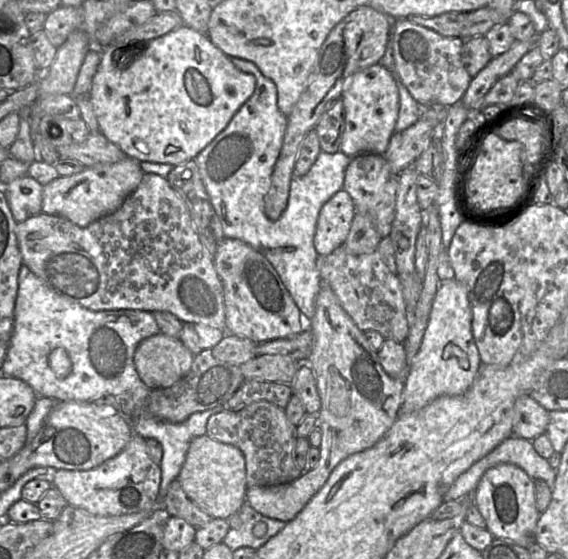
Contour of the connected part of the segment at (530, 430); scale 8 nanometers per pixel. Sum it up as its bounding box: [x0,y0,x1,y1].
[512,394,549,441]

